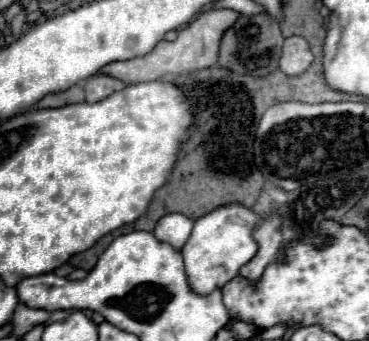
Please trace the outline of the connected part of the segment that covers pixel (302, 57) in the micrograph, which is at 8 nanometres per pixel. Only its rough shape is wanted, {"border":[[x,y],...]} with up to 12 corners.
{"border":[[302,37],[284,41],[280,69],[302,73],[314,59]]}

